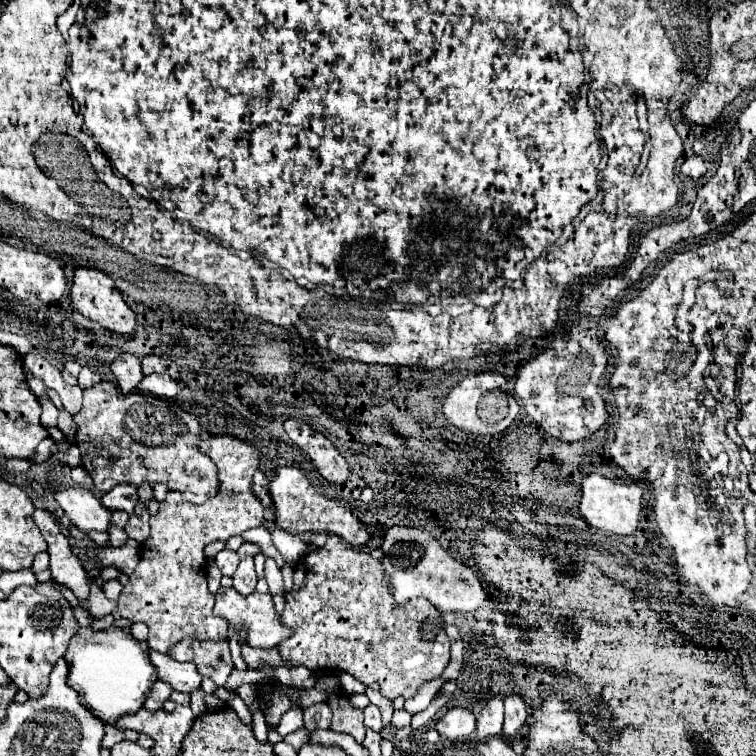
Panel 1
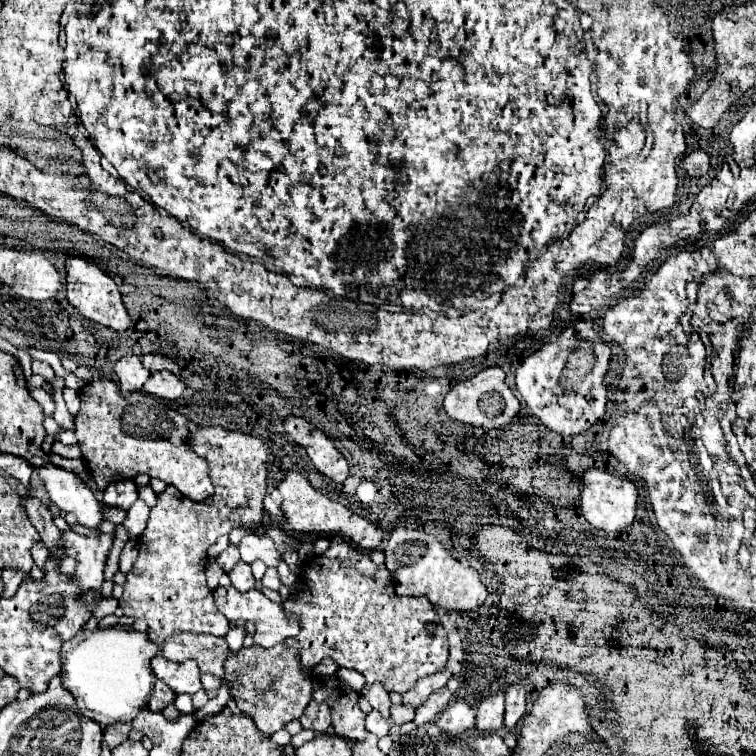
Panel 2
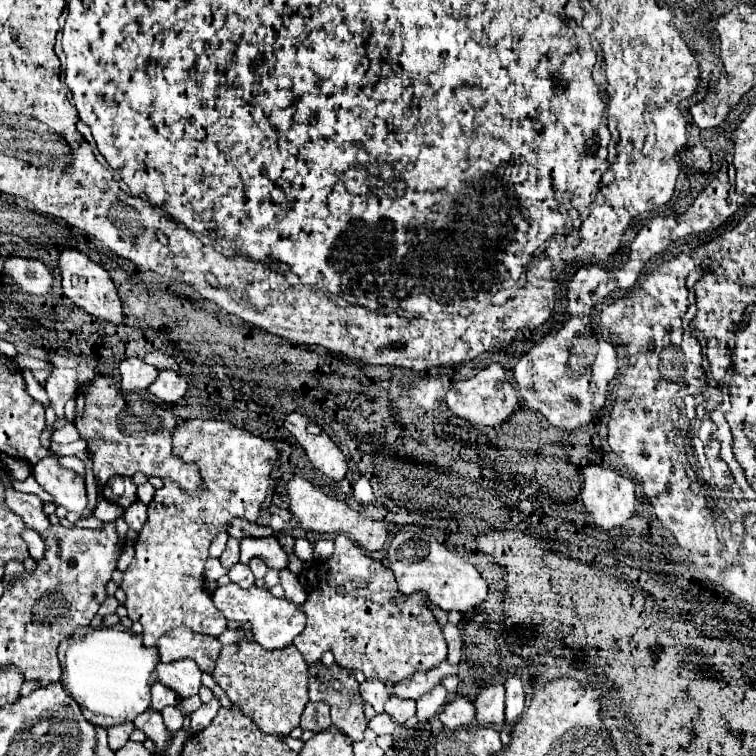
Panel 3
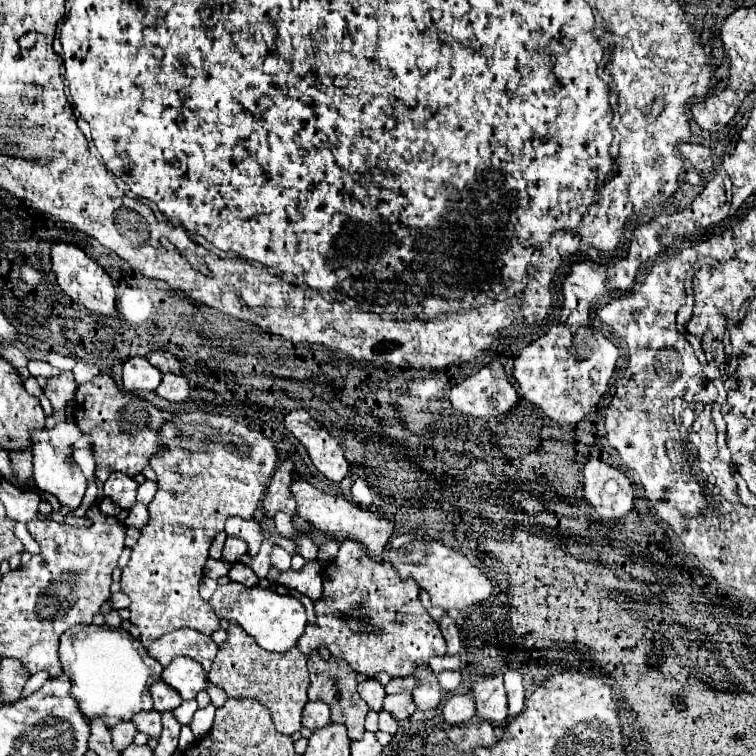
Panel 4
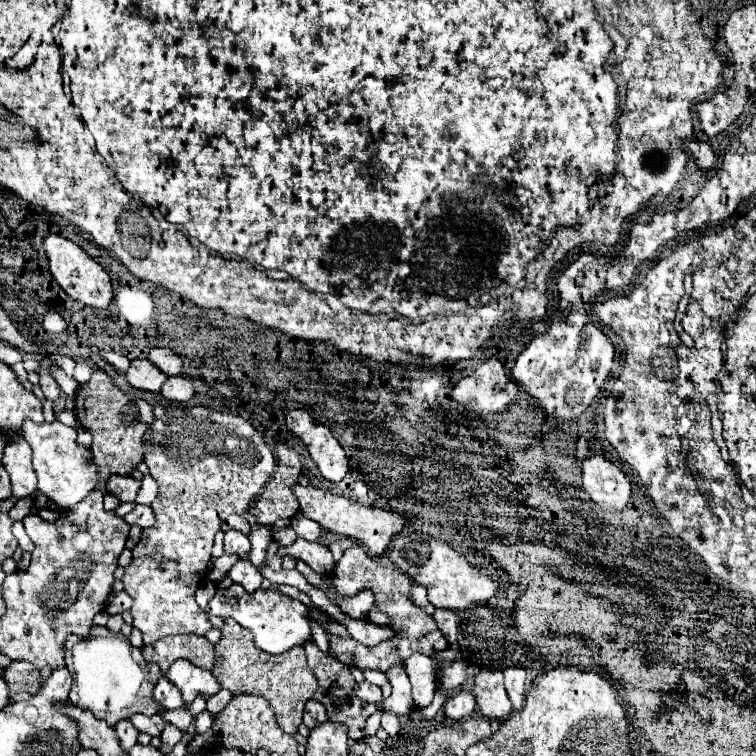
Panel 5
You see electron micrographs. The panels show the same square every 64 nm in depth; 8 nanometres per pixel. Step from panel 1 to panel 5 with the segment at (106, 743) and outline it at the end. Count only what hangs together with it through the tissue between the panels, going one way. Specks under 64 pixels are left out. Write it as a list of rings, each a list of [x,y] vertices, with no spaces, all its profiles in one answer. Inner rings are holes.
[[[122,720],[122,722],[118,722],[114,730],[116,730],[116,734],[118,734],[120,742],[122,742],[122,748],[130,750],[130,748],[136,744],[136,740],[138,740],[138,730],[132,726],[130,720]]]

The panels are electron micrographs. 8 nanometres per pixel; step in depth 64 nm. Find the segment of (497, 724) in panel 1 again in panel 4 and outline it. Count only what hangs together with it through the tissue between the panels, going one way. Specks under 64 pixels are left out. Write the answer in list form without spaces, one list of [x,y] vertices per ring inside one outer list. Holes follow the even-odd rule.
[[[502,674],[480,678],[474,686],[474,700],[478,718],[488,720],[492,724],[502,724],[508,718]]]

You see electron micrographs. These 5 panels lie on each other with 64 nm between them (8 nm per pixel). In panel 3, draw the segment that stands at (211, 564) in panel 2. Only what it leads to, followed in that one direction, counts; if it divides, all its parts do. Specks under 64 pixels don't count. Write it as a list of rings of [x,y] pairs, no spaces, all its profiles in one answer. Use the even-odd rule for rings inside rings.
[[[208,558],[208,560],[206,560],[206,570],[204,570],[206,580],[218,580],[218,578],[224,576],[226,572],[228,572],[228,570],[222,568],[222,564],[220,564],[218,558]]]

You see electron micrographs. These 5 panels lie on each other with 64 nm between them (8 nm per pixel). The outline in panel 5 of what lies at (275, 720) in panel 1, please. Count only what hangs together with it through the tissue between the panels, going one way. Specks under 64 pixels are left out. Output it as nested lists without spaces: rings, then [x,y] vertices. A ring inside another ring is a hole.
[[[222,618],[222,620],[224,620],[222,638],[218,644],[214,644],[216,656],[214,656],[212,674],[220,680],[222,688],[230,690],[234,696],[252,694],[252,692],[264,696],[274,708],[280,728],[288,734],[296,734],[298,726],[302,724],[304,704],[312,700],[316,692],[316,676],[306,664],[304,646],[294,646],[292,650],[282,654],[268,654],[254,644],[254,636],[250,636],[246,628],[242,628],[230,618]]]

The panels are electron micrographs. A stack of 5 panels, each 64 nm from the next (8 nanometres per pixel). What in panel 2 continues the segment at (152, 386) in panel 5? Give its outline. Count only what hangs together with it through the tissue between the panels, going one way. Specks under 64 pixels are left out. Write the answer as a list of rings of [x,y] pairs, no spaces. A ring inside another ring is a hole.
[[[124,356],[114,364],[114,370],[120,378],[120,390],[122,394],[130,394],[140,390],[146,380],[152,376],[150,370],[144,368],[142,360],[138,356]]]

